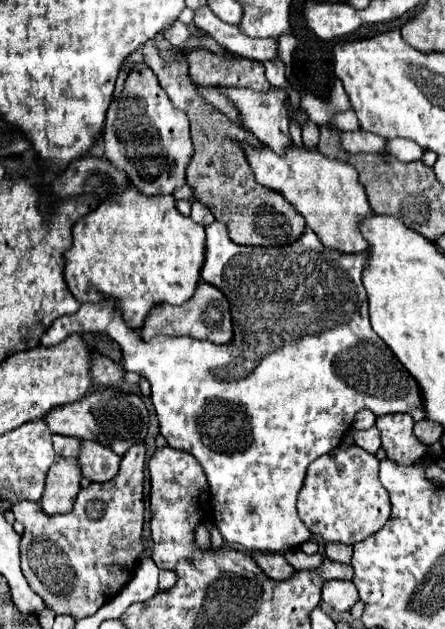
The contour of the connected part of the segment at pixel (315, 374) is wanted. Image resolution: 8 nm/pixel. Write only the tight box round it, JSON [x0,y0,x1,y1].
[41,222,425,552]

